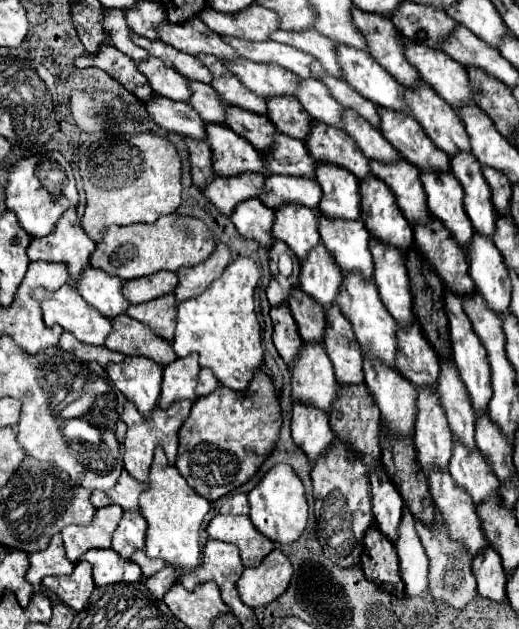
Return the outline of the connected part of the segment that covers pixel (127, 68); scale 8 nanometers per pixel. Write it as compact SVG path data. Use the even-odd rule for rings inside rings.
M103 46L99 54L87 56L87 58L77 58L77 66L99 66L105 70L109 76L113 76L119 84L123 84L129 92L133 92L143 104L151 102L155 96L147 78L139 72L137 62L133 58L127 58L127 54L115 50L115 46Z

